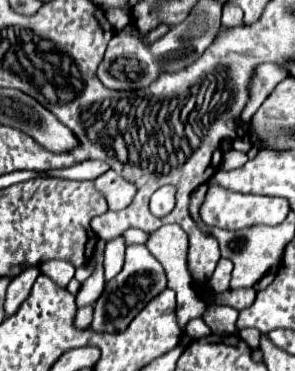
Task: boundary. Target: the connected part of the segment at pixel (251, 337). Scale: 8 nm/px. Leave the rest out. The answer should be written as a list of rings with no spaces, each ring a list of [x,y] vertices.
[[[244,328],[244,330],[240,330],[238,332],[238,336],[254,350],[254,348],[258,348],[258,342],[260,342],[260,332],[256,330],[256,328]]]

